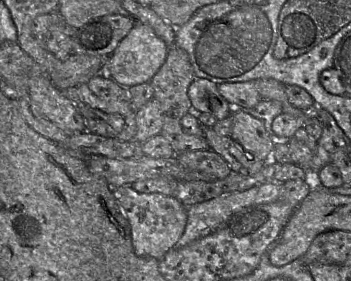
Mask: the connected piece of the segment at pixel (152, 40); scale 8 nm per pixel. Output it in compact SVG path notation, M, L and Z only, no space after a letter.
M135 22L130 32L120 41L114 52L104 63L104 75L122 87L129 88L142 83L150 83L164 64L169 46L146 24Z

